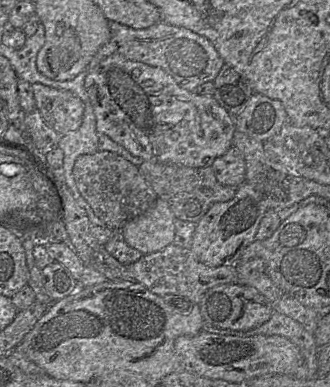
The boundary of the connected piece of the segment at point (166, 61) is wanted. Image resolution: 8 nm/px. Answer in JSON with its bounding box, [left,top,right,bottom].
[89,21,224,92]

